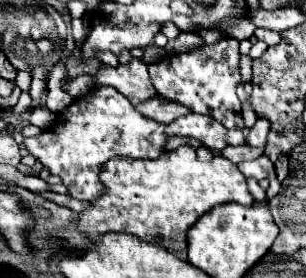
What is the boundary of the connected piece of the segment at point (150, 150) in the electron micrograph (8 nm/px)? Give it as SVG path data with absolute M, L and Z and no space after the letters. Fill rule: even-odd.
M97 87L89 95L75 99L67 109L57 113L55 123L41 131L37 137L27 137L23 143L51 175L61 177L61 183L67 187L67 193L81 201L91 201L103 191L99 183L99 167L111 157L133 157L133 159L155 159L163 153L165 137L181 135L193 137L207 147L221 151L227 141L227 129L207 115L189 113L175 119L171 125L159 125L143 117L119 91L113 87Z

